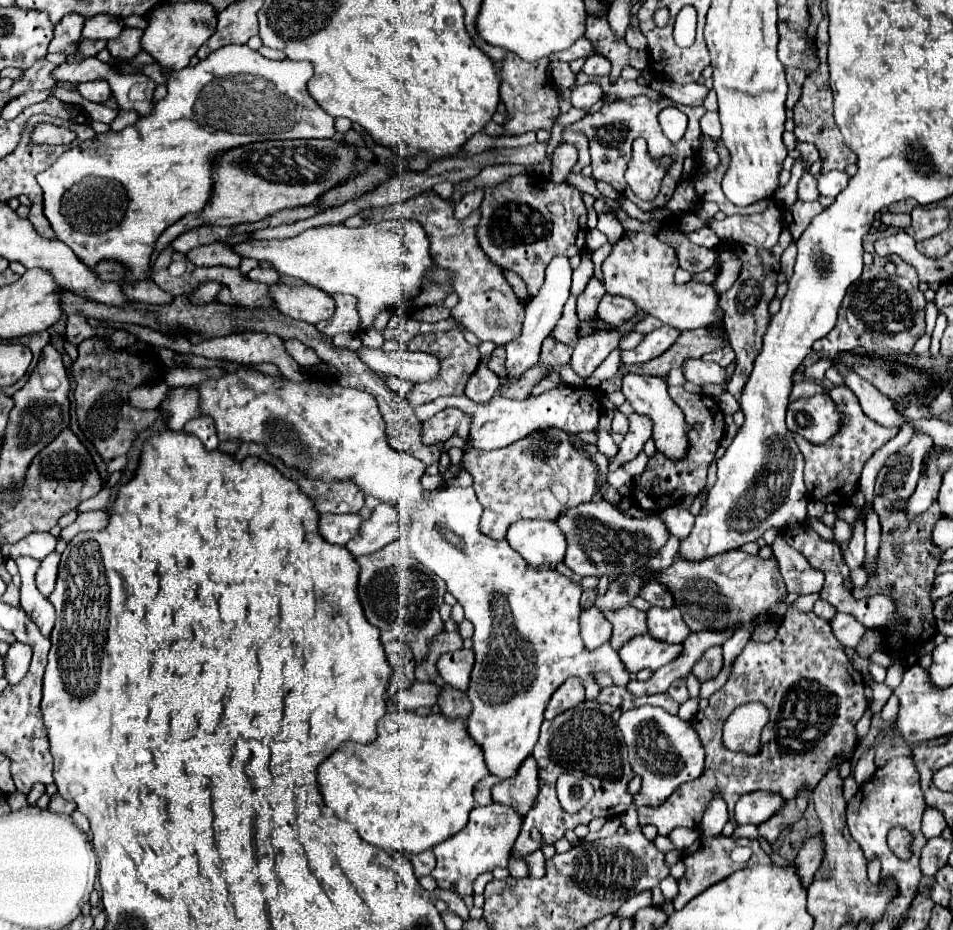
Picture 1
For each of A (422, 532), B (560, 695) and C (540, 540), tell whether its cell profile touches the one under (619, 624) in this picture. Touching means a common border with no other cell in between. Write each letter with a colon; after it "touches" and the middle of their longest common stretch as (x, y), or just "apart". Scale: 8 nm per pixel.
A: touches (612, 645)
B: apart
C: apart

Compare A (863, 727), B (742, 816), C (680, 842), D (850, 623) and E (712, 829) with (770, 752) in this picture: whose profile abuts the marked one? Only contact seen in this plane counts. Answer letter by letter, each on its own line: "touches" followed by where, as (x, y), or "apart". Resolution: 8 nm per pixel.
A: touches (856, 723)
B: touches (755, 790)
C: touches (683, 827)
D: touches (835, 634)
E: touches (708, 805)

